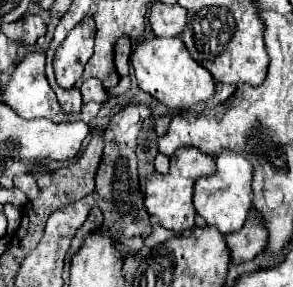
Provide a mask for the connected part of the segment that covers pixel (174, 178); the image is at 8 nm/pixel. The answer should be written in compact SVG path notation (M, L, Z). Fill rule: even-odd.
M180 148L170 156L170 170L168 174L150 174L146 178L146 190L144 190L144 206L148 210L148 214L162 224L168 230L178 232L186 232L194 228L194 218L196 218L196 210L192 204L192 186L196 182L196 178L200 176L210 176L214 172L214 160L208 154L202 154L196 148Z

